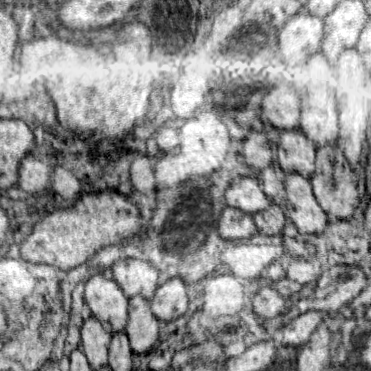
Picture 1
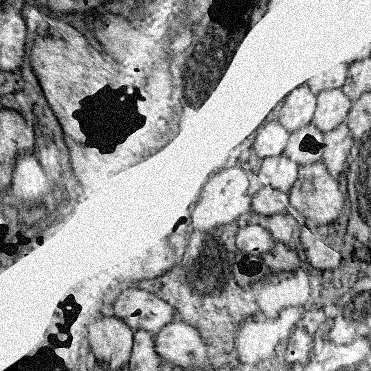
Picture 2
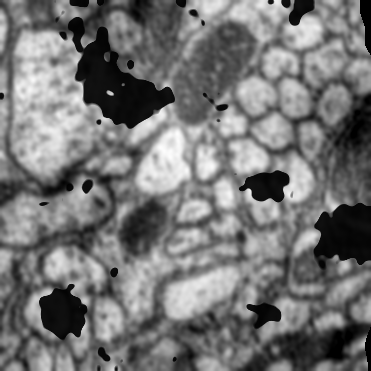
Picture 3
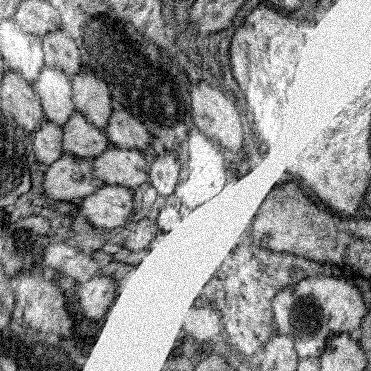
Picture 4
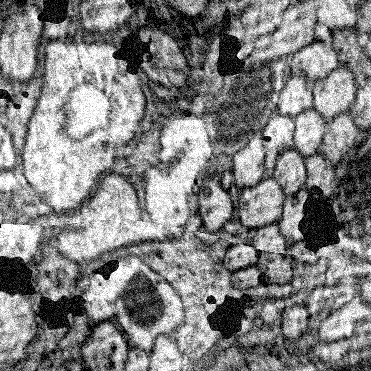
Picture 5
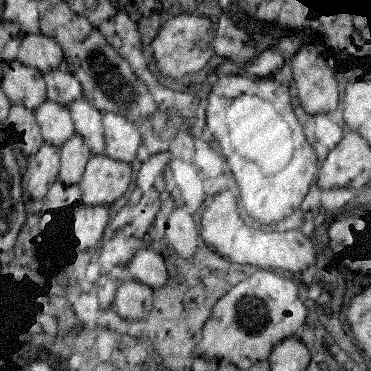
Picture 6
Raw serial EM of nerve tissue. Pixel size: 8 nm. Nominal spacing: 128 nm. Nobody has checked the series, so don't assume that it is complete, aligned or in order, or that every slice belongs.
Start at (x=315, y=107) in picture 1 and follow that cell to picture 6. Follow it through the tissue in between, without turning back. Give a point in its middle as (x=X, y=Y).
(x=74, y=157)

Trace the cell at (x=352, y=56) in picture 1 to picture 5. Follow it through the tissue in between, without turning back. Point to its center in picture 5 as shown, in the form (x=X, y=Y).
(x=340, y=133)

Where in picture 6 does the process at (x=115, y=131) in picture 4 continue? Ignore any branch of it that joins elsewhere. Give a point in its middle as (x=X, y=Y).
(x=121, y=139)

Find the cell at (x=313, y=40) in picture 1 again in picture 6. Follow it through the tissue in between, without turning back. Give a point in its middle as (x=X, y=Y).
(x=61, y=87)

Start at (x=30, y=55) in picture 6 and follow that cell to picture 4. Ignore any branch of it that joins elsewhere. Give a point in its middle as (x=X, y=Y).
(x=35, y=16)

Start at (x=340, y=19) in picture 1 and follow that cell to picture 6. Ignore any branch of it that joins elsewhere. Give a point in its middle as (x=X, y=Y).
(x=22, y=85)

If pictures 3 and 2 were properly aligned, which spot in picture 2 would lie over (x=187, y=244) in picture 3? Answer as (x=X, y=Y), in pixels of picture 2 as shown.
(x=253, y=283)

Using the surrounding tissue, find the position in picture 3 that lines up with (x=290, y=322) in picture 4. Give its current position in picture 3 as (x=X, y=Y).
(x=97, y=293)

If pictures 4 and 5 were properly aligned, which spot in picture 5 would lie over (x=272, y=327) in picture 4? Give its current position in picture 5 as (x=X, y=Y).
(x=173, y=315)

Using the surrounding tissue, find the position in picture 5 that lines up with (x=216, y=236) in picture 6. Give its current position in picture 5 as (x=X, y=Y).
(x=129, y=208)

